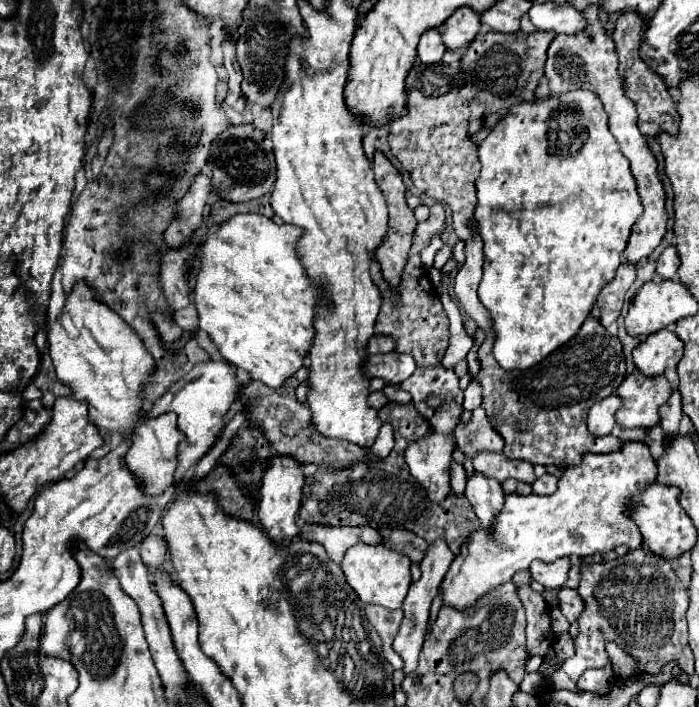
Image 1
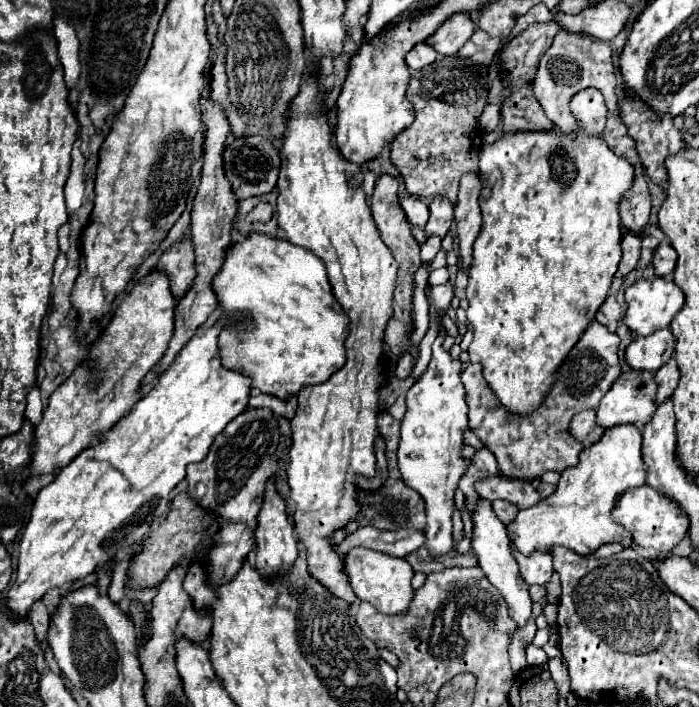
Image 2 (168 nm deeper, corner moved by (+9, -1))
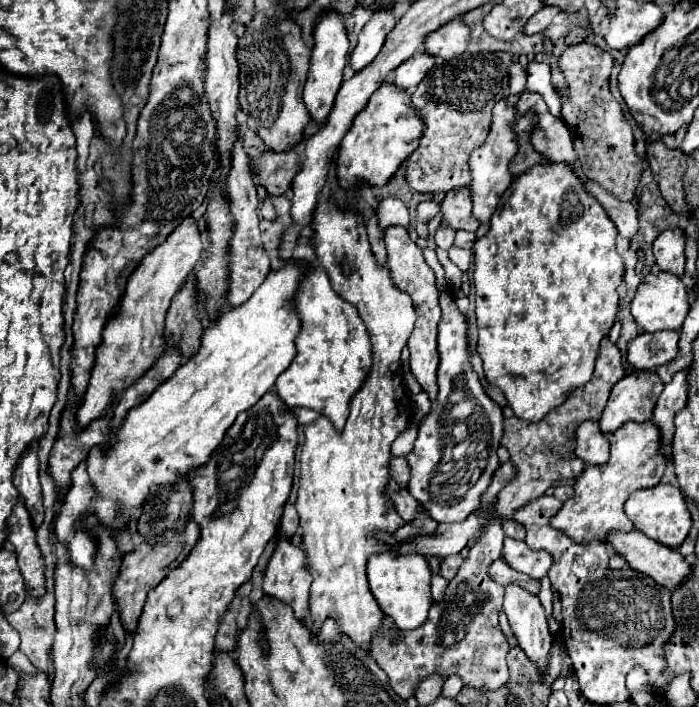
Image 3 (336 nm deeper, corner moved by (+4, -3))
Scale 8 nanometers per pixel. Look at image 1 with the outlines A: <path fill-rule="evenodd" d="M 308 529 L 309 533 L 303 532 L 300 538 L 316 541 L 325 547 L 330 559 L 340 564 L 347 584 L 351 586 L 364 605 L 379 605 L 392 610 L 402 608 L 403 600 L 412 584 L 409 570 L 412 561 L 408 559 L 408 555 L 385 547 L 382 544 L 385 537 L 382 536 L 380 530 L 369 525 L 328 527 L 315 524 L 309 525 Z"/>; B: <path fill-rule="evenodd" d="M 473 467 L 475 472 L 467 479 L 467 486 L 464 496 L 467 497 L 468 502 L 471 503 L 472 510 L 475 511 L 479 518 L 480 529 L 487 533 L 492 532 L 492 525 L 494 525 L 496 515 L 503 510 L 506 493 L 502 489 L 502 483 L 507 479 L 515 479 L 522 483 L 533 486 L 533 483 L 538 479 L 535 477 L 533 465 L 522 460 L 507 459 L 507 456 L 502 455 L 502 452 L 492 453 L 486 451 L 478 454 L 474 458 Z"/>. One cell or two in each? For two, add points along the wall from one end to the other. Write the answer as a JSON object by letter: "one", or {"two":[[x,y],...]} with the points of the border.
{"A":{"two":[[382,544],[372,545],[358,542],[343,555],[340,563]]},"B":{"two":[[475,472],[485,477],[495,478],[501,483]]}}

